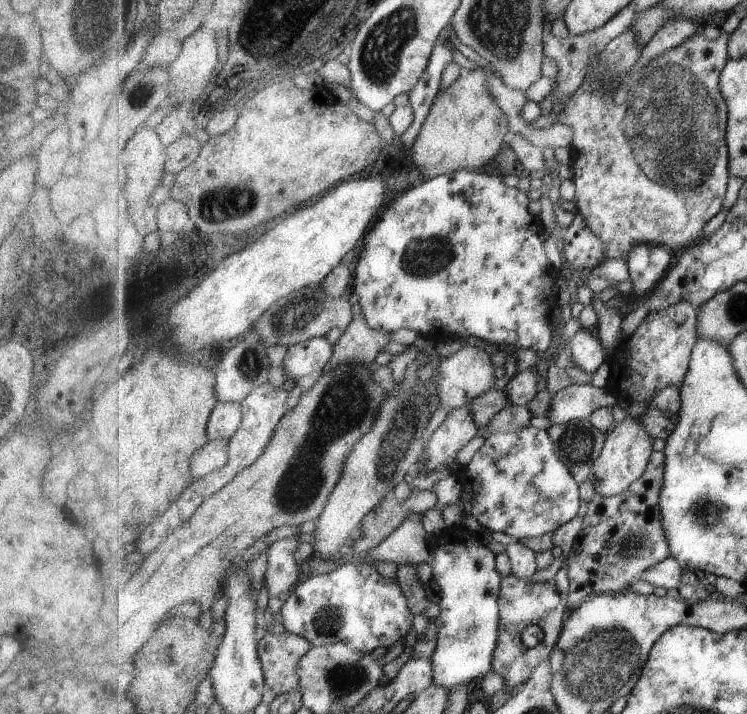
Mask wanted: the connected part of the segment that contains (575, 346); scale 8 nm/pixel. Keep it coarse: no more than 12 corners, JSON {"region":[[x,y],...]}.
{"region":[[594,330],[570,339],[577,366],[593,374],[607,352]]}

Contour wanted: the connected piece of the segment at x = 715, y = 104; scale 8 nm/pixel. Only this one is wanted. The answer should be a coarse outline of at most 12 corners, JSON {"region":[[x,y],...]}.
{"region":[[730,33],[585,79],[575,206],[607,259],[701,242],[731,180]]}

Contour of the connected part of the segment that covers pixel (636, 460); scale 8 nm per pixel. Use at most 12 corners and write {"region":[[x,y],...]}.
{"region":[[625,416],[608,434],[589,479],[601,496],[645,474],[655,440]]}

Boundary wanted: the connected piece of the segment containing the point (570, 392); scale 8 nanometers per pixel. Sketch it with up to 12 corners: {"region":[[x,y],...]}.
{"region":[[574,384],[554,396],[550,424],[589,420],[616,402],[607,388]]}

